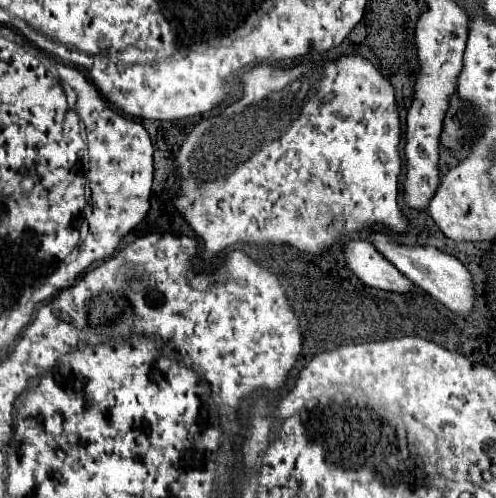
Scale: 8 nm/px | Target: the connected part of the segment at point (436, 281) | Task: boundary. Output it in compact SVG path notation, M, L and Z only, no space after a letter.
M370 233L370 239L372 239L374 247L386 259L390 259L390 263L394 263L394 267L400 273L410 277L410 281L414 285L418 285L424 291L428 291L444 307L448 307L454 313L464 313L464 315L470 315L474 311L474 303L476 303L474 281L470 277L470 271L456 257L452 257L448 253L442 253L436 247L408 247L408 245L400 245L388 233Z

